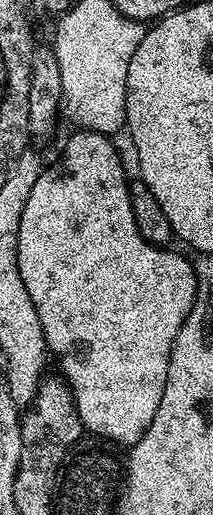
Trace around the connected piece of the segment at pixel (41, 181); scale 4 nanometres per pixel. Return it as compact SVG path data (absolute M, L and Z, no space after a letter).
M78 129L77 134L73 134L65 142L65 151L61 154L61 159L54 166L46 165L42 169L41 174L35 180L35 188L31 188L31 196L27 198L27 208L23 210L23 220L19 222L19 273L23 275L23 284L27 287L27 293L31 296L31 304L35 304L35 312L39 312L39 324L43 324L43 336L45 337L45 345L48 353L57 357L57 362L61 365L60 373L69 384L69 391L73 393L73 399L77 405L77 411L81 417L81 425L86 431L89 430L90 435L96 436L98 439L115 442L122 448L132 448L139 439L147 432L147 428L151 424L151 420L155 420L155 412L159 412L159 400L163 400L163 388L167 388L167 368L171 360L171 352L175 340L179 336L179 328L183 328L183 324L187 320L187 316L191 312L191 308L197 299L197 271L192 261L188 262L181 254L176 254L173 248L162 248L152 246L147 240L143 240L143 236L139 236L139 228L135 228L135 212L131 212L131 196L129 195L129 182L125 178L125 166L121 163L121 158L117 155L117 150L113 147L114 139L108 134L96 134L93 130Z

